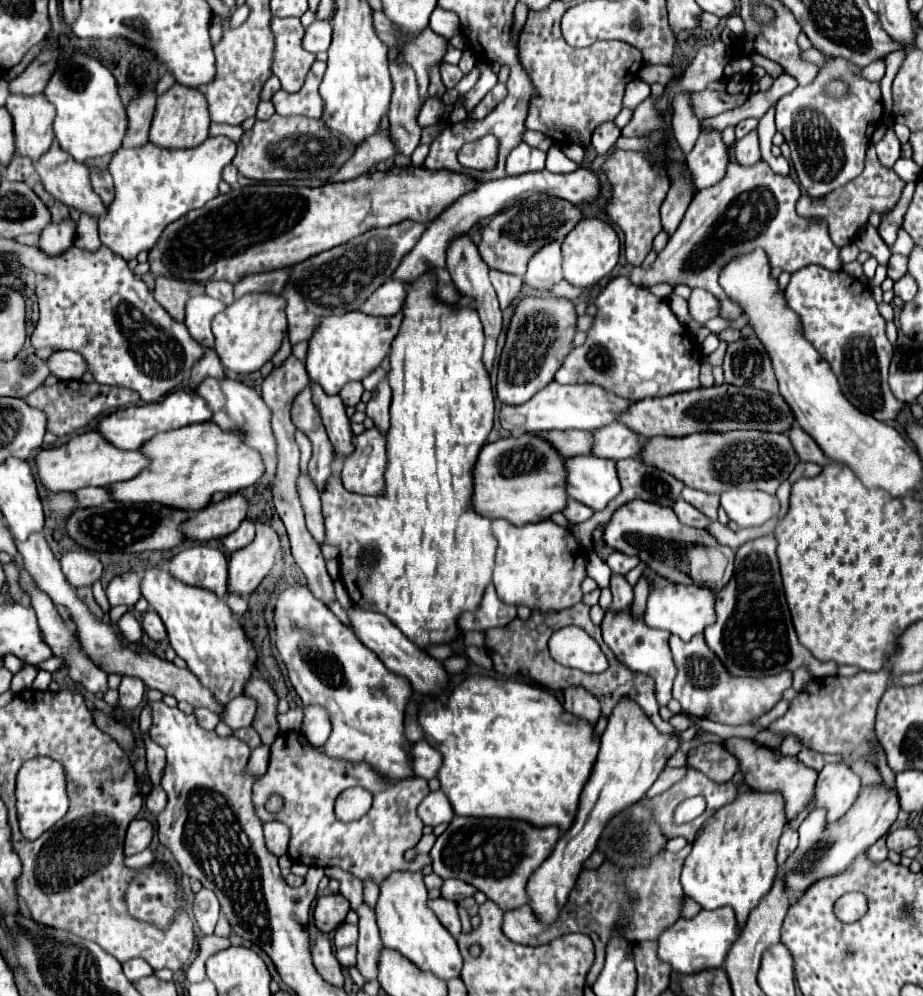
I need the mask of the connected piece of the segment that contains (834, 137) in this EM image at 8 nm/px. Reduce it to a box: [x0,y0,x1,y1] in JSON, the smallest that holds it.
[776,57,882,197]

